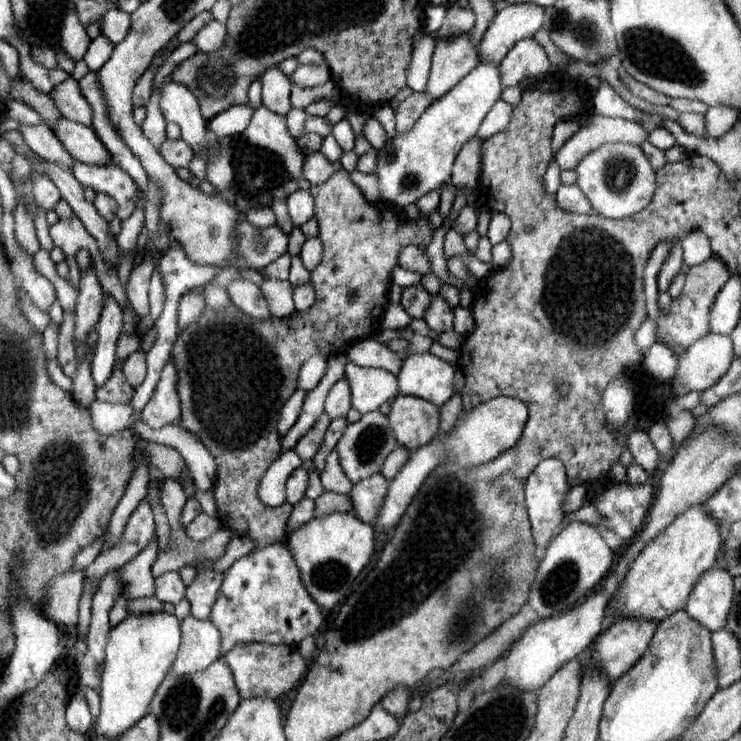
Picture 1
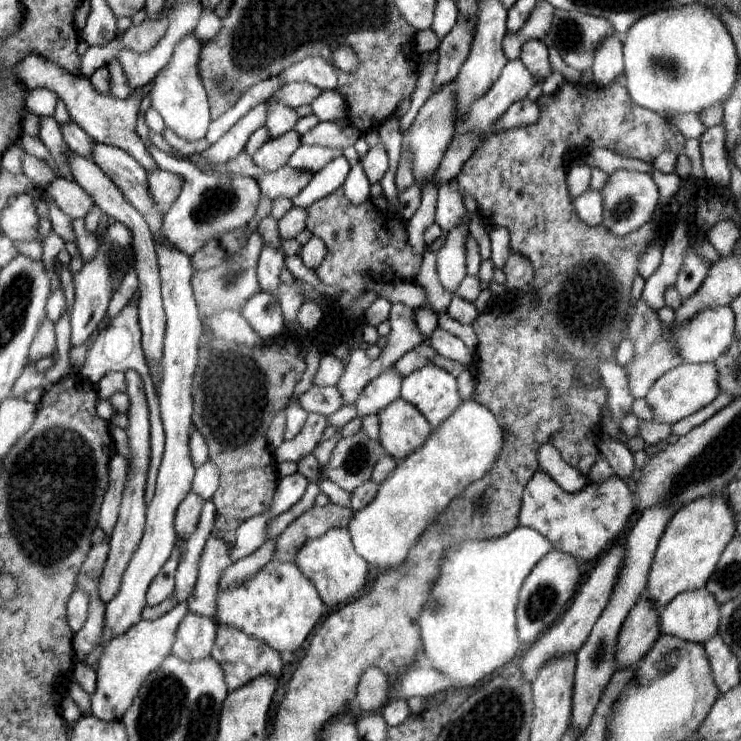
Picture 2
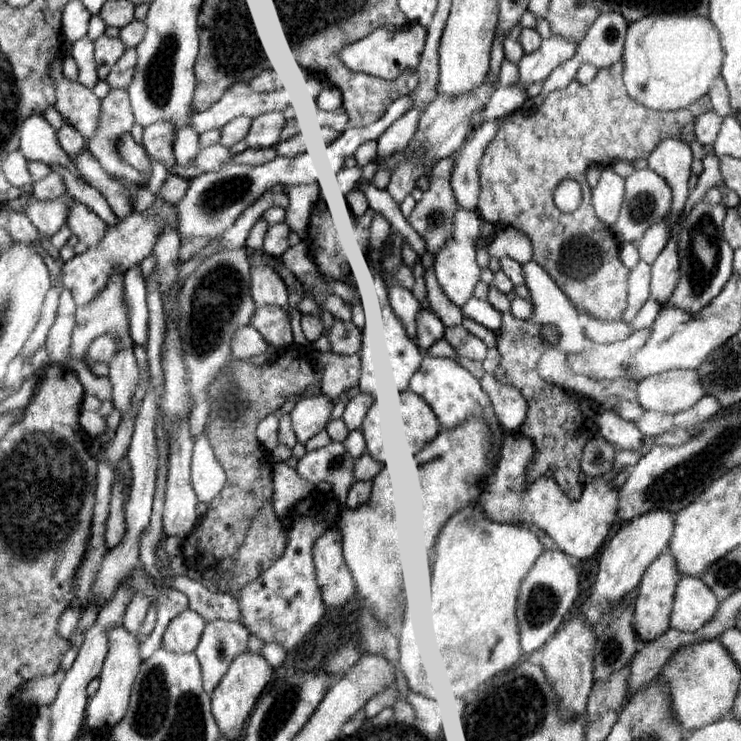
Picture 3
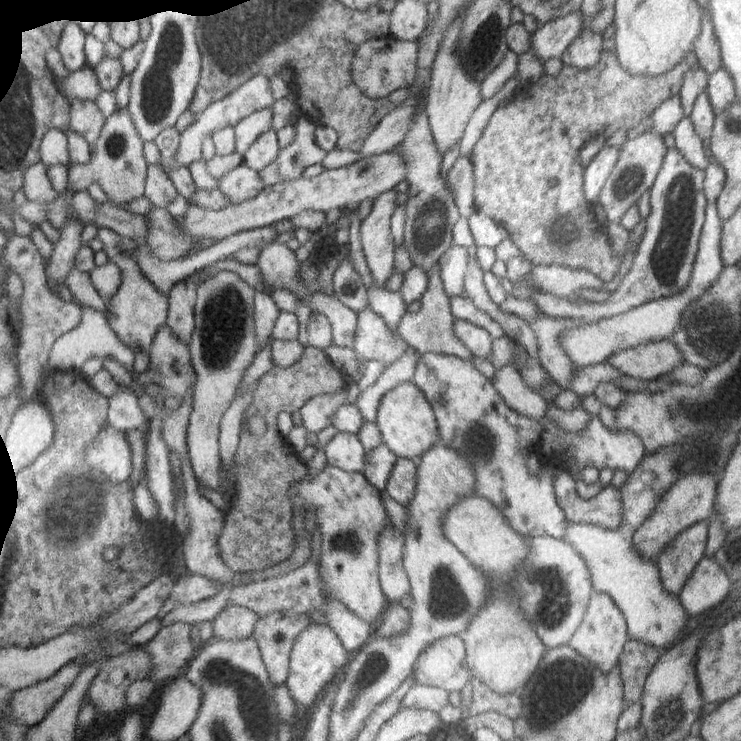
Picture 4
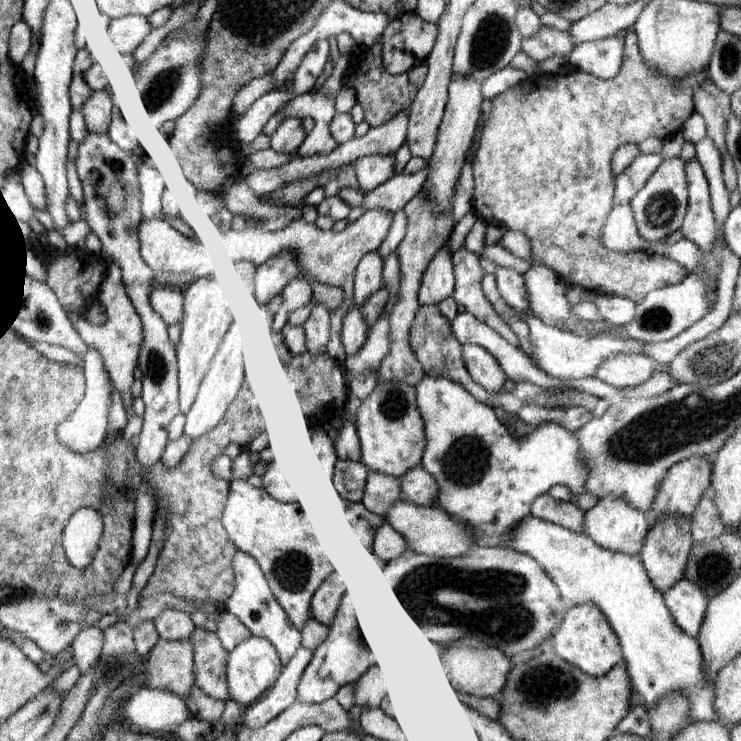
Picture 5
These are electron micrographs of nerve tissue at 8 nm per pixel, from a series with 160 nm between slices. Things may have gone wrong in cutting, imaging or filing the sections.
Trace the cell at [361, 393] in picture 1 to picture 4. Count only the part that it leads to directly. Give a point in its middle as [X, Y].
[376, 342]

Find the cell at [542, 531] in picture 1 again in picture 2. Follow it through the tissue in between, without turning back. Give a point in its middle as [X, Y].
[584, 524]

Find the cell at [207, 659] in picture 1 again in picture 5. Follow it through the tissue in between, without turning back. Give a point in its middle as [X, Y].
[174, 626]

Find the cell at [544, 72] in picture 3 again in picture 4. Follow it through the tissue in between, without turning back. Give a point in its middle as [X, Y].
[551, 41]

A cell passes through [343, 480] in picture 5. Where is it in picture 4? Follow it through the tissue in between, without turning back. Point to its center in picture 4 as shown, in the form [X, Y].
[379, 464]

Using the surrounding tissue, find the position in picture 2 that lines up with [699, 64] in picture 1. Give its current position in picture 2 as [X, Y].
[706, 83]

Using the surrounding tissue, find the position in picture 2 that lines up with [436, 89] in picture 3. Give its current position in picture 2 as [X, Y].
[434, 90]

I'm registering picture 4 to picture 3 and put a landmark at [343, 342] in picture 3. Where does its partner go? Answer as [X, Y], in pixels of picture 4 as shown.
[352, 341]

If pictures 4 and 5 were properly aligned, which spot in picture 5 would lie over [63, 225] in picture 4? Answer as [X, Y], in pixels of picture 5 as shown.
[52, 229]

